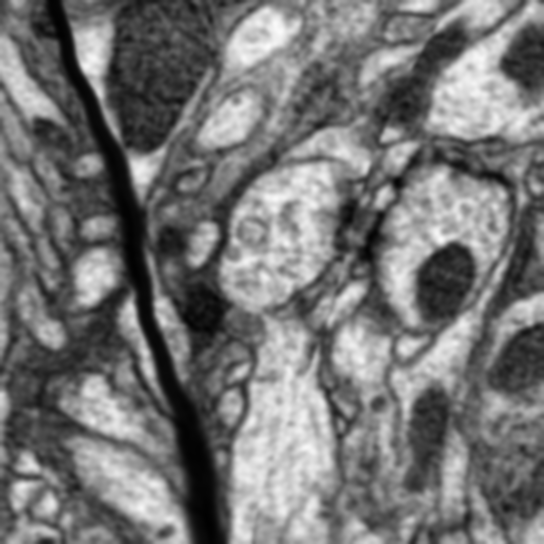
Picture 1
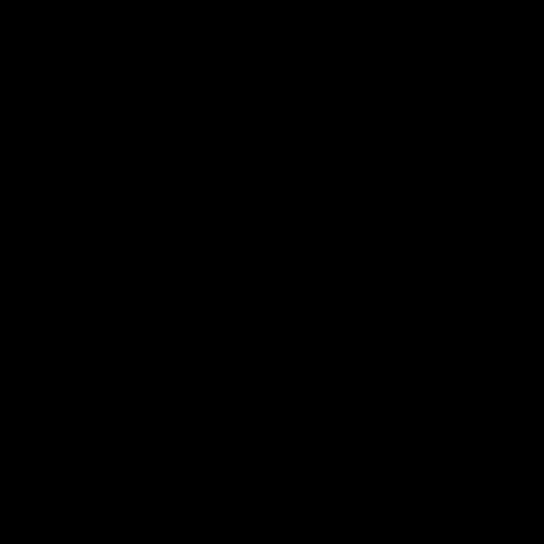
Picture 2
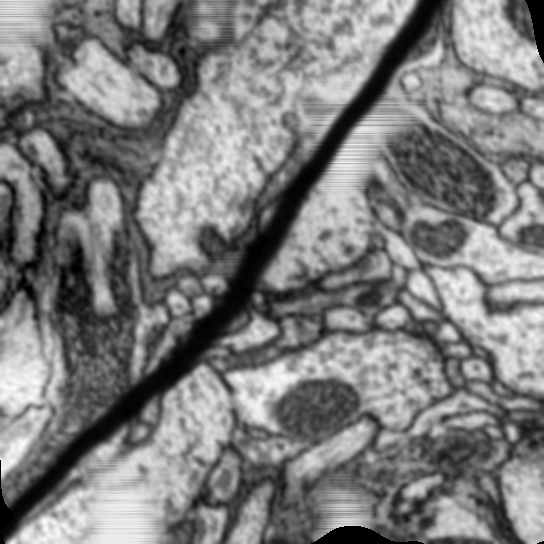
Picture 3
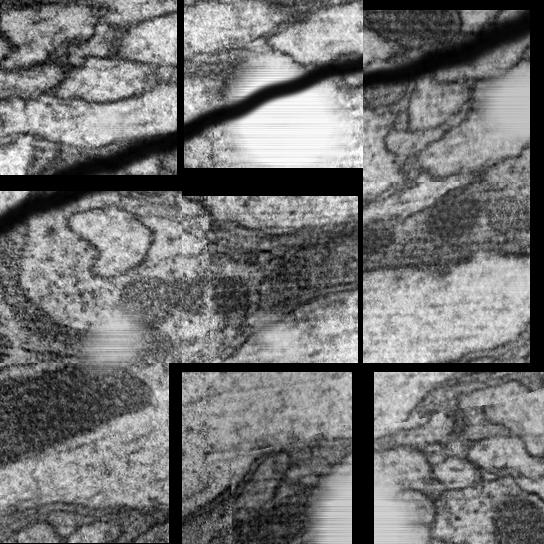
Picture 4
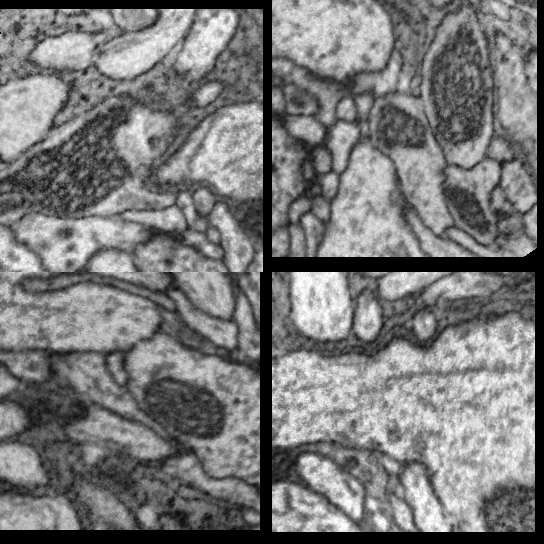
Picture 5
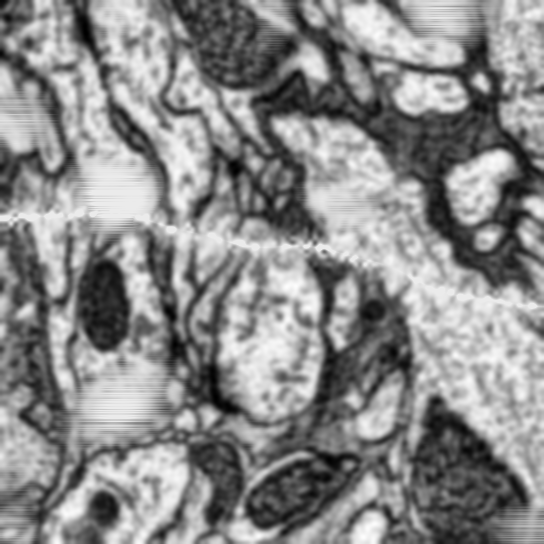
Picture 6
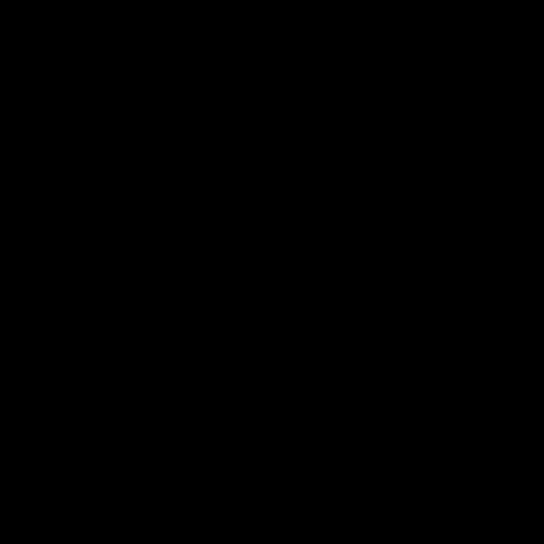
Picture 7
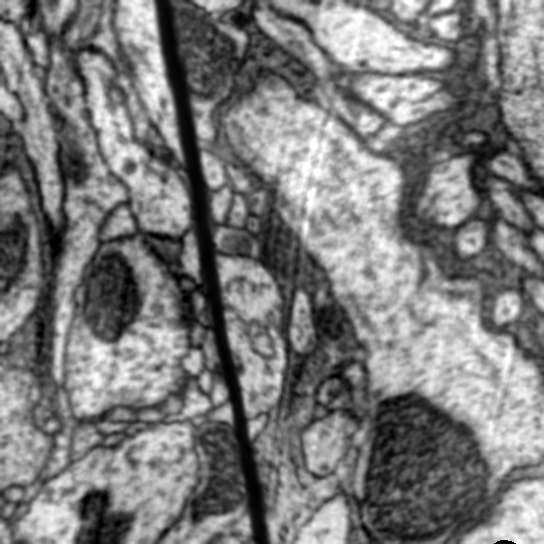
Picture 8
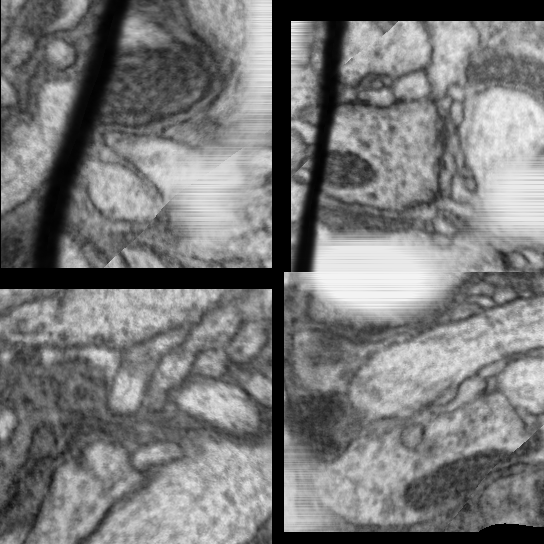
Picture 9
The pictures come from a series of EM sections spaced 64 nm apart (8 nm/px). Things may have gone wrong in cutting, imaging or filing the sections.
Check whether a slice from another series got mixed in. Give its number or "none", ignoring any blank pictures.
4

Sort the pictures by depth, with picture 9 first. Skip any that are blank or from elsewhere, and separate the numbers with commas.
9, 1, 8, 6, 5, 3

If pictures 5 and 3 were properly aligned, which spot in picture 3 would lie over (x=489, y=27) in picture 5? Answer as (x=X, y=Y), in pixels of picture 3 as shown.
(x=411, y=105)

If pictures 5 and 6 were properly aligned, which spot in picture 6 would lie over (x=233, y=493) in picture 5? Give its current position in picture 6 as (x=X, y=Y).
(x=69, y=388)

